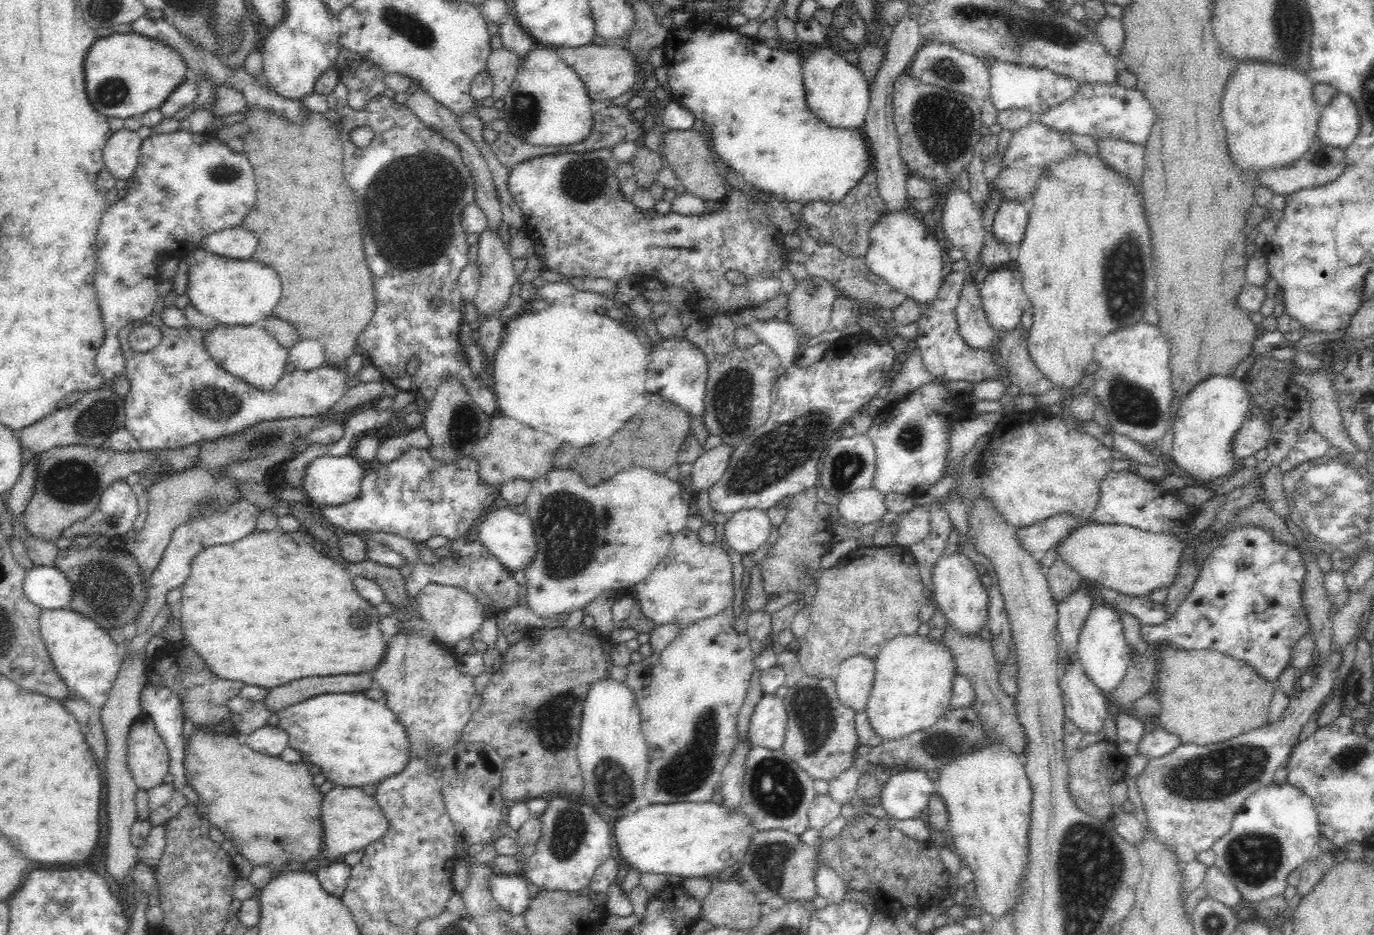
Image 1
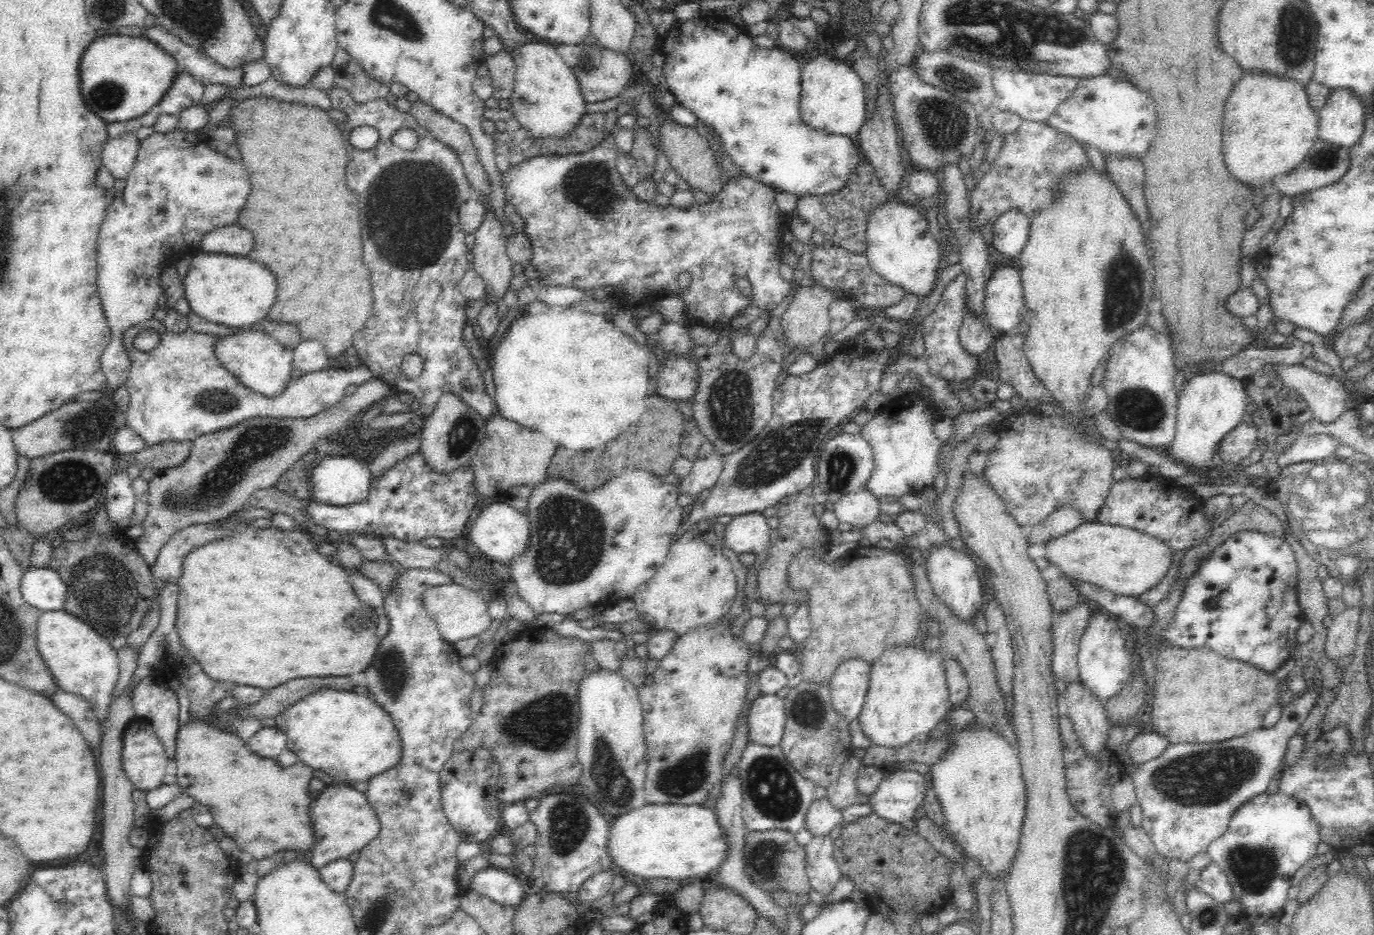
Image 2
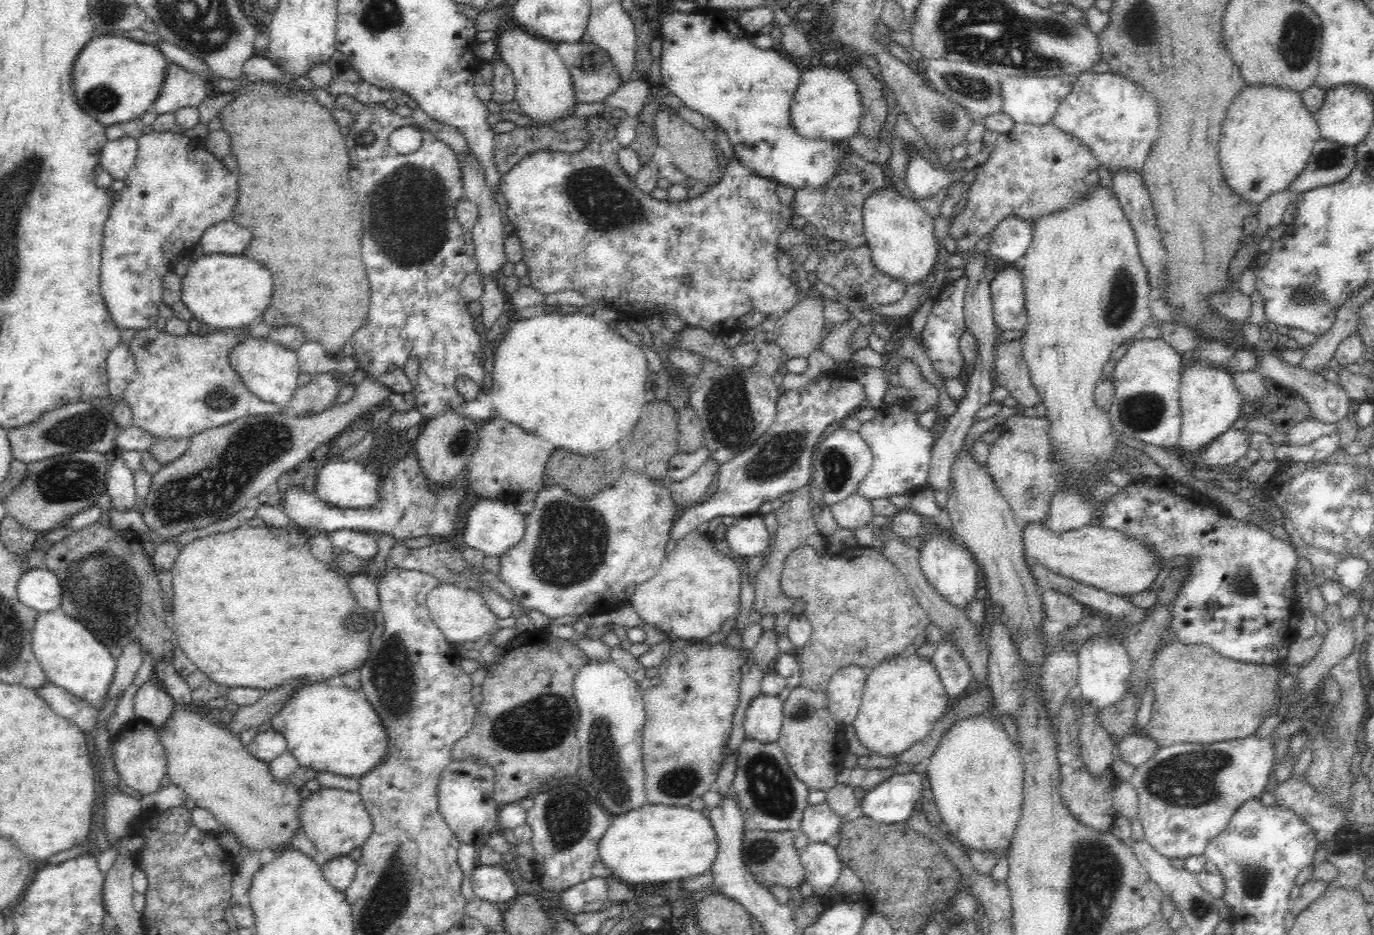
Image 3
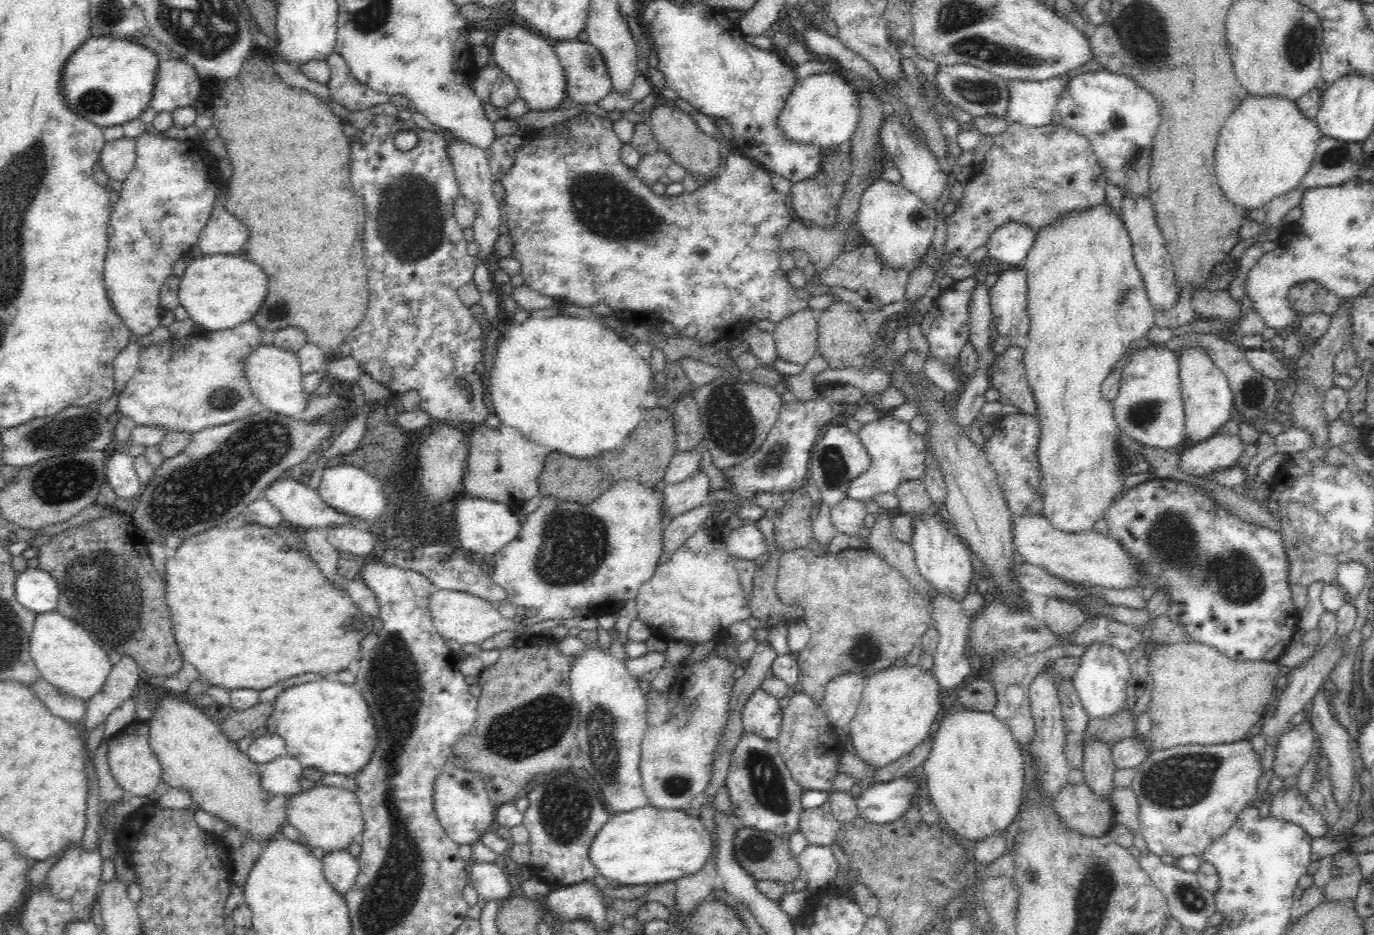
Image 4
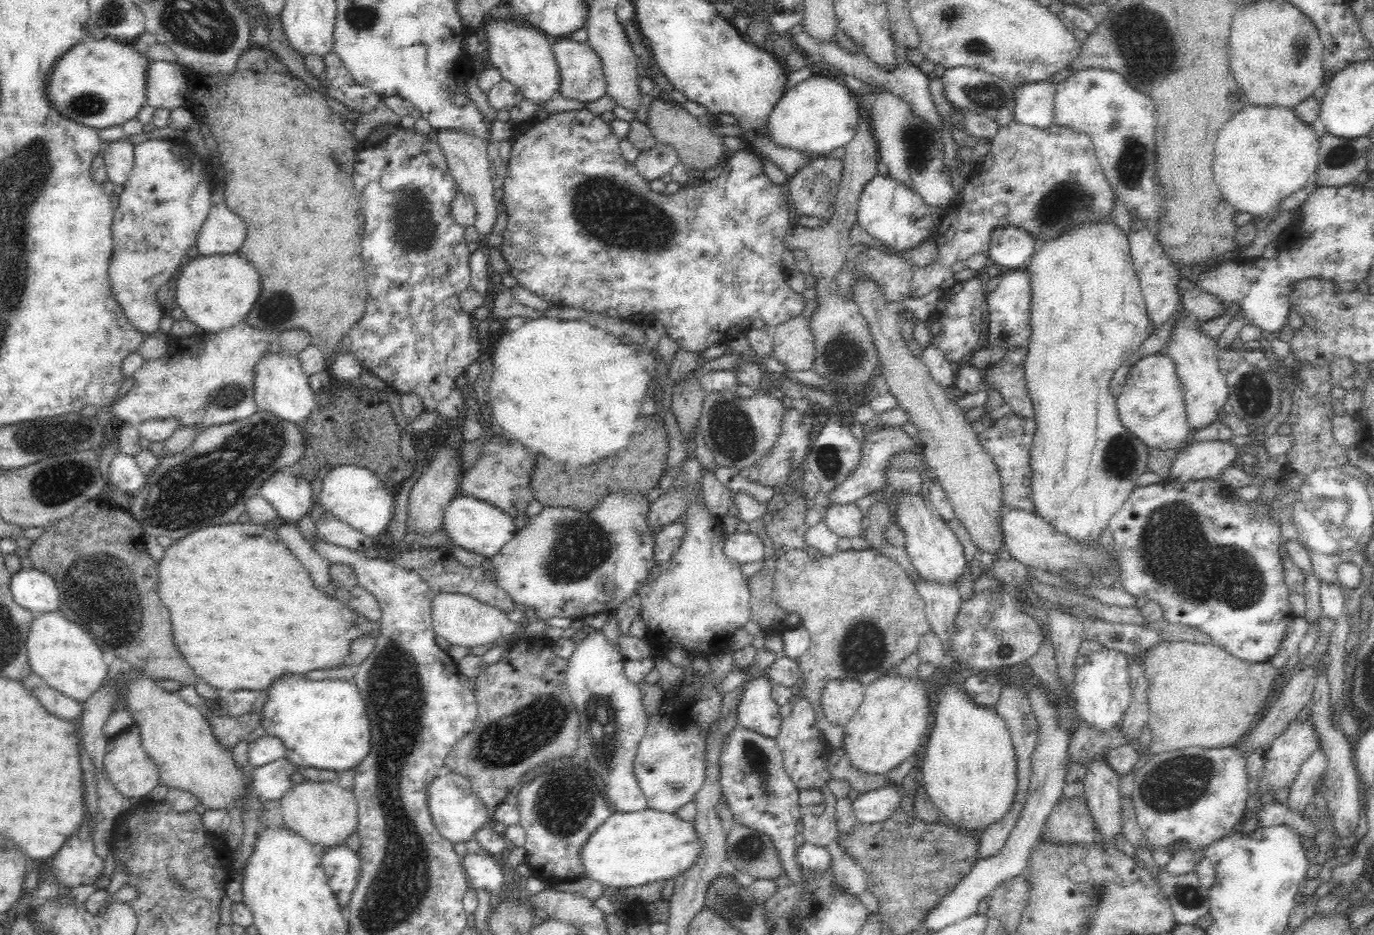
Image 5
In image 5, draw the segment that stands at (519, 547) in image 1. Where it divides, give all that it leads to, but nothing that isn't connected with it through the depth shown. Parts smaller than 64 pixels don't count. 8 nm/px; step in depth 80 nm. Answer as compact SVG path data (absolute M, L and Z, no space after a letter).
M459 493L447 504L442 525L443 531L455 546L488 559L498 554L518 531L513 518L497 506Z

